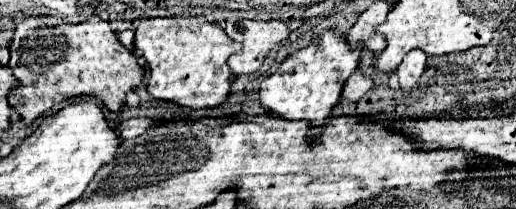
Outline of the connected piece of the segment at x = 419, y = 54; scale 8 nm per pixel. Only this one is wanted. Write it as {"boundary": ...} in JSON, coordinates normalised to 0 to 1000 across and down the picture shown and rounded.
{"boundary":[[[798,234],[767,330],[775,368],[775,416],[783,435],[798,435],[802,416],[810,416],[810,378],[822,321],[826,321],[826,254],[814,234]]]}

